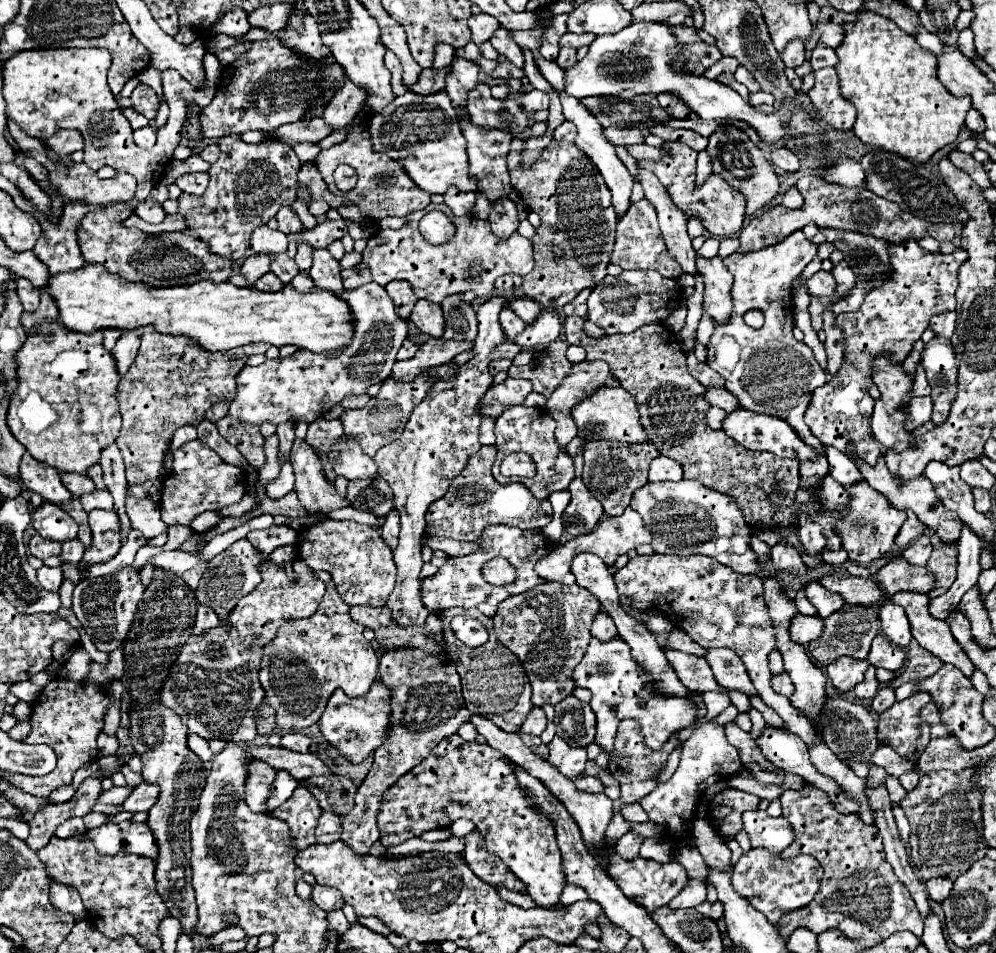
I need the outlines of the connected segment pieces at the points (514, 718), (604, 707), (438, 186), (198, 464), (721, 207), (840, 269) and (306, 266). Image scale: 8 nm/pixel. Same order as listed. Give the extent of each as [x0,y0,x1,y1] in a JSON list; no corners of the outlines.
[[447,617,533,731],[573,637,695,751],[369,91,475,193],[161,439,245,525],[639,141,745,239],[831,261,855,295],[295,245,313,275]]

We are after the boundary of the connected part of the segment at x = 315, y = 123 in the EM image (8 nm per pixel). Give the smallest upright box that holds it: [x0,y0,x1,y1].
[275,119,333,145]

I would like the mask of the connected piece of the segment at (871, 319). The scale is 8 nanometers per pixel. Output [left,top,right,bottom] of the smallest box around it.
[805,241,967,466]

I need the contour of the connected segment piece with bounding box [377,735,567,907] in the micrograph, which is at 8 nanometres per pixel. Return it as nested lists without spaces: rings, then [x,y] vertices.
[[[451,735],[443,739],[427,759],[423,759],[421,765],[407,771],[387,793],[383,793],[383,801],[377,813],[377,827],[381,831],[381,843],[385,847],[399,845],[401,835],[419,837],[425,831],[451,827],[457,819],[471,819],[475,823],[475,831],[485,839],[487,851],[497,855],[529,889],[529,895],[533,901],[541,907],[549,907],[559,903],[561,891],[567,885],[565,875],[561,871],[561,855],[555,839],[555,827],[553,821],[547,819],[543,811],[535,807],[535,803],[527,797],[527,793],[519,787],[519,781],[515,777],[515,765],[513,761],[507,761],[503,753],[497,749],[491,749],[491,745],[479,745],[463,741],[459,735]]]

